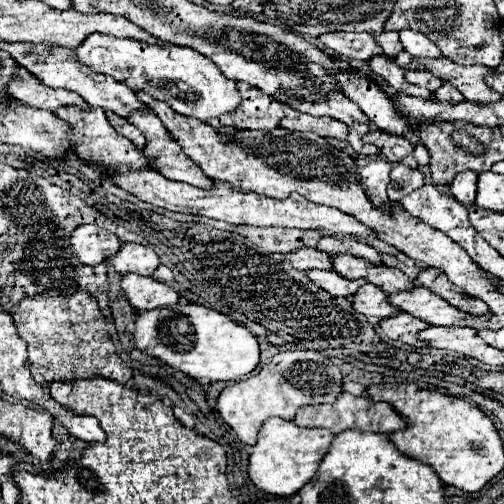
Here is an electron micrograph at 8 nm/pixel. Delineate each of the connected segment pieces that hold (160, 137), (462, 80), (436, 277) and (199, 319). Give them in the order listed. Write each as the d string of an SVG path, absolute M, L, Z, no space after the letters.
M148 110L148 112L132 112L128 116L128 122L140 128L140 132L146 138L146 148L144 156L156 164L156 170L166 176L168 180L176 182L186 182L196 188L210 188L212 180L202 172L202 168L192 162L178 146L174 138L166 132L162 122Z
M424 58L422 62L428 64L428 68L432 70L434 76L454 84L464 94L466 100L472 100L476 104L492 104L490 88L484 82L484 76L490 72L490 68L486 68L486 66L458 66L448 58L440 58L440 60Z
M426 268L418 274L418 284L422 284L424 288L432 290L434 294L440 294L448 304L456 306L462 312L468 312L472 316L492 316L492 310L488 308L488 304L484 304L482 300L476 300L464 292L460 292L460 288L456 288L448 276L436 268Z
M176 304L140 312L134 330L136 348L160 358L168 366L210 384L218 380L242 380L260 362L258 340L240 324L232 322L226 314L200 304Z

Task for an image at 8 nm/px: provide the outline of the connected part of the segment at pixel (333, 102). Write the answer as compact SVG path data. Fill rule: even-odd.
M334 88L322 100L316 100L316 102L302 100L302 98L292 96L292 94L282 94L276 100L284 102L284 104L290 104L294 110L298 110L302 114L312 114L316 118L330 116L334 120L344 122L349 129L347 141L358 154L368 156L378 156L380 154L376 146L362 141L362 136L370 130L368 116L352 100L348 100L340 90Z

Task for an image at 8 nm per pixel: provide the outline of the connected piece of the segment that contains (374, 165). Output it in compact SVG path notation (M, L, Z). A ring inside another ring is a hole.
M360 156L356 158L356 176L360 176L360 184L364 184L364 194L368 200L376 204L376 208L390 210L394 202L386 196L386 186L390 182L390 164L382 158L368 158Z

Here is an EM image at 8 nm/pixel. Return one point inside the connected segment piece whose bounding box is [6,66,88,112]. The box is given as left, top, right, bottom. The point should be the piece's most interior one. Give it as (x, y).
(26, 88)

